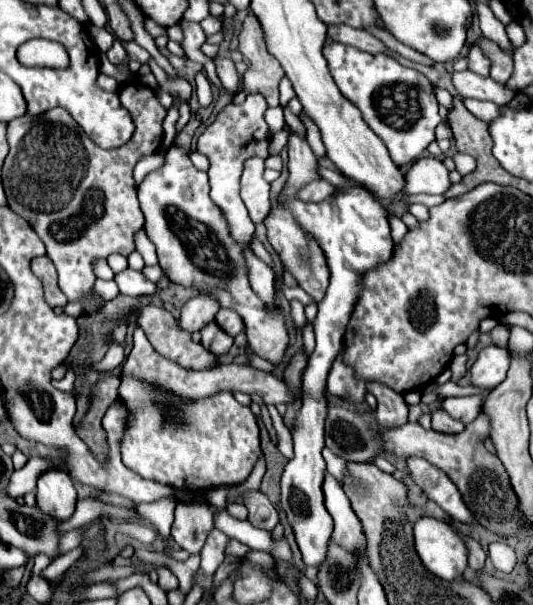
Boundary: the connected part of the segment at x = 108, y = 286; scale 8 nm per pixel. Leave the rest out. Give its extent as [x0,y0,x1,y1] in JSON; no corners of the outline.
[95,279,119,301]

